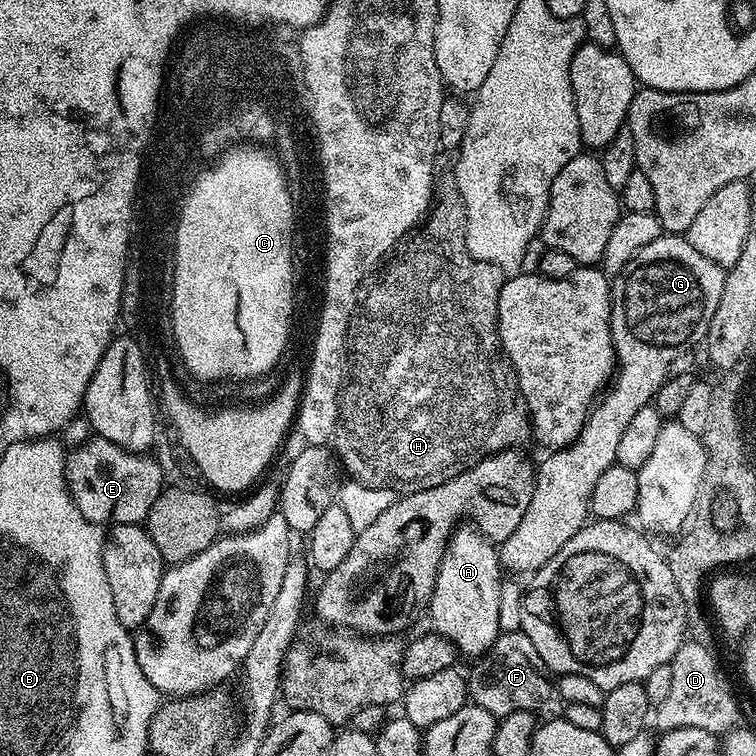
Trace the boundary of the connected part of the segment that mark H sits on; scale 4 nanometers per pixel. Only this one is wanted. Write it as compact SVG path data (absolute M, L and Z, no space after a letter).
M455 175L442 176L435 181L432 202L424 219L396 243L396 247L388 253L383 263L365 279L362 285L363 291L357 295L352 309L352 326L348 330L350 341L348 385L345 386L344 393L340 392L338 396L334 452L343 471L366 488L390 488L396 494L421 492L430 490L434 486L442 486L442 482L450 482L455 476L462 475L467 468L473 468L479 460L485 460L495 452L504 452L508 448L519 449L524 446L520 444L530 440L532 430L532 421L528 419L528 407L524 395L521 394L520 386L516 383L516 374L508 363L507 356L504 355L504 345L500 343L498 294L504 285L506 273L498 266L476 260L468 253L466 202L458 190Z

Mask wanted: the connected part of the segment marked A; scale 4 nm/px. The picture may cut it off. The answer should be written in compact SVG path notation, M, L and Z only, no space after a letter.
M475 526L457 527L448 539L444 557L434 582L434 594L428 604L427 615L432 616L431 627L439 636L444 636L454 645L461 657L479 658L500 637L499 588L502 581L500 554L497 545L480 533Z

